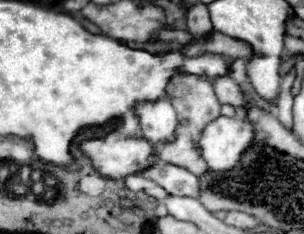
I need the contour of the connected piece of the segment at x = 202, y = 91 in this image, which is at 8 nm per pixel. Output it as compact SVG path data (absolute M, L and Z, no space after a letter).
M178 74L170 80L168 88L168 98L172 104L176 104L176 112L178 112L178 130L176 130L176 140L172 144L164 144L156 148L156 160L160 162L168 162L168 164L176 164L182 166L186 170L190 170L192 174L204 174L208 170L206 160L200 156L200 132L204 132L204 124L210 124L212 120L216 120L216 116L220 116L220 102L216 98L216 92L212 88L212 84L202 78L202 76L188 76L188 74Z

